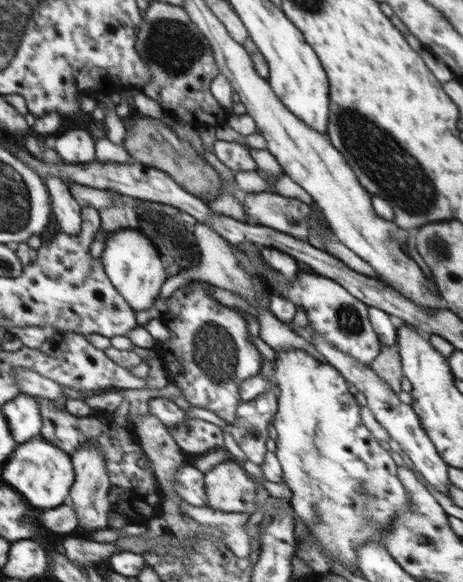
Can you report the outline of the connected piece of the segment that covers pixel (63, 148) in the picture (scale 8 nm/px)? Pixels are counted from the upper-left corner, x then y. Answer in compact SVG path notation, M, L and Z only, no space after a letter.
M73 128L56 138L55 150L67 163L90 163L96 160L96 138L88 129Z

